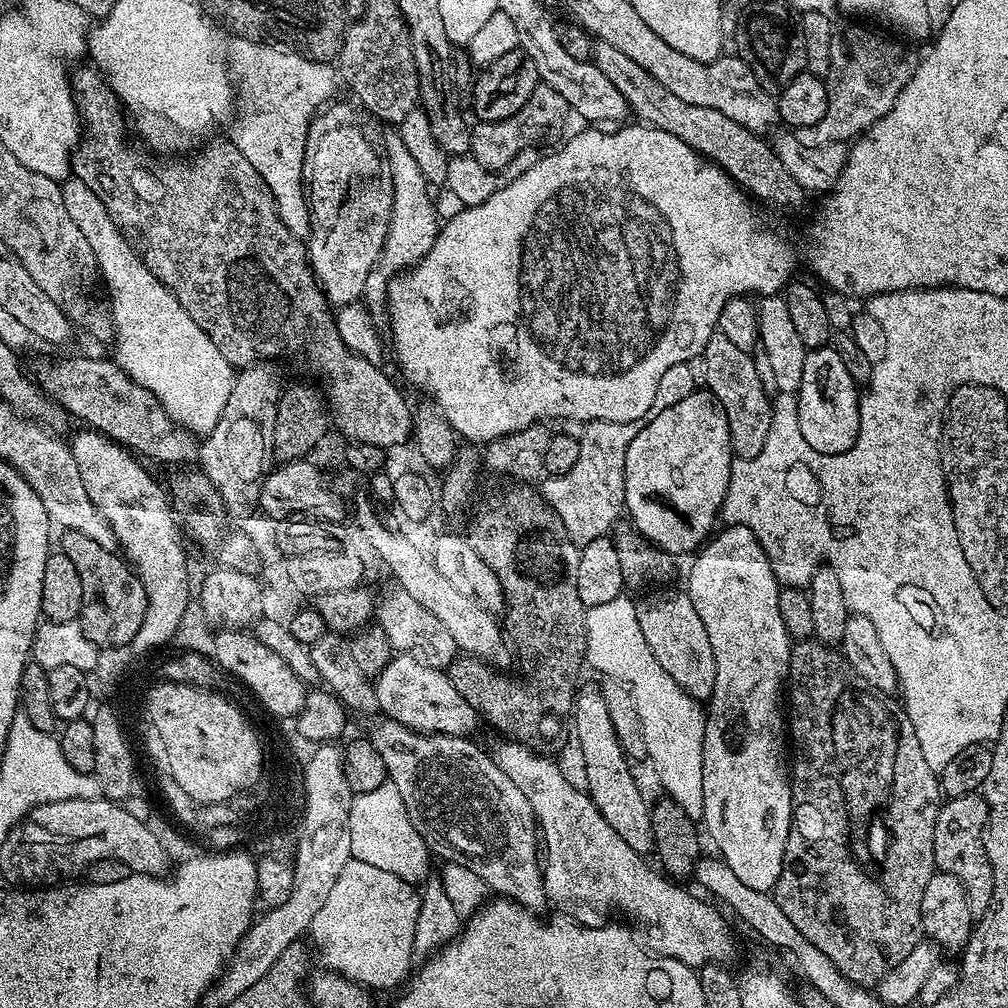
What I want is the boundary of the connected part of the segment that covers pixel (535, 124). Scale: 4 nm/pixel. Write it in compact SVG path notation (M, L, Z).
M539 83L534 94L530 94L526 104L513 116L498 122L486 120L471 125L470 155L489 172L499 173L499 168L506 167L519 152L524 152L527 148L536 148L543 140L548 140L551 136L558 135L559 132L563 133L565 131L564 120L569 114L569 106L561 94L550 86Z

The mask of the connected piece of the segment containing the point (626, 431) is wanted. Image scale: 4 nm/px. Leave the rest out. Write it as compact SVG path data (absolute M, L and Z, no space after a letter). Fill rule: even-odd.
M605 420L587 421L578 437L580 441L578 460L570 472L561 476L549 476L539 485L540 495L545 503L552 507L554 514L568 531L568 537L573 544L583 546L594 542L594 538L609 535L614 525L621 519L625 511L626 450L634 434L638 434L640 426L639 420L625 424Z

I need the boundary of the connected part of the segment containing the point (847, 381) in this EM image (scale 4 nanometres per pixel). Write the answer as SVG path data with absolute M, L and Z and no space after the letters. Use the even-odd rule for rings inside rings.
M825 346L808 351L802 366L800 390L795 393L795 398L802 438L806 438L814 450L824 456L839 456L854 446L860 429L861 393L835 348Z

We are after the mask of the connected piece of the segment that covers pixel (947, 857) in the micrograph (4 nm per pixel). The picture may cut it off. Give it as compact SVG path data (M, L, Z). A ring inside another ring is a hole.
M971 792L965 796L951 797L941 803L940 813L934 822L934 858L939 871L954 874L966 890L966 902L974 918L982 918L992 907L994 874L984 849L984 833L988 827L988 803L983 795Z

